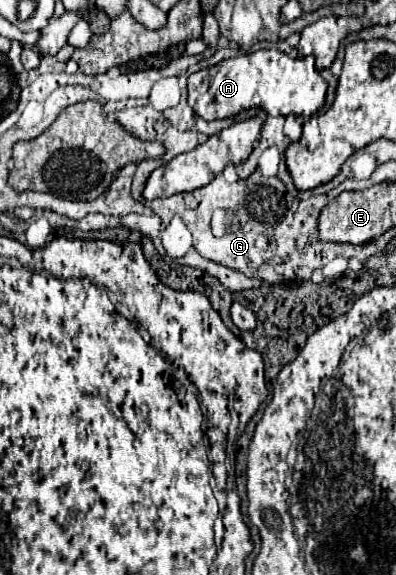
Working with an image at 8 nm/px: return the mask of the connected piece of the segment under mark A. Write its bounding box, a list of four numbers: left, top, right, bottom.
[187,50,327,120]

